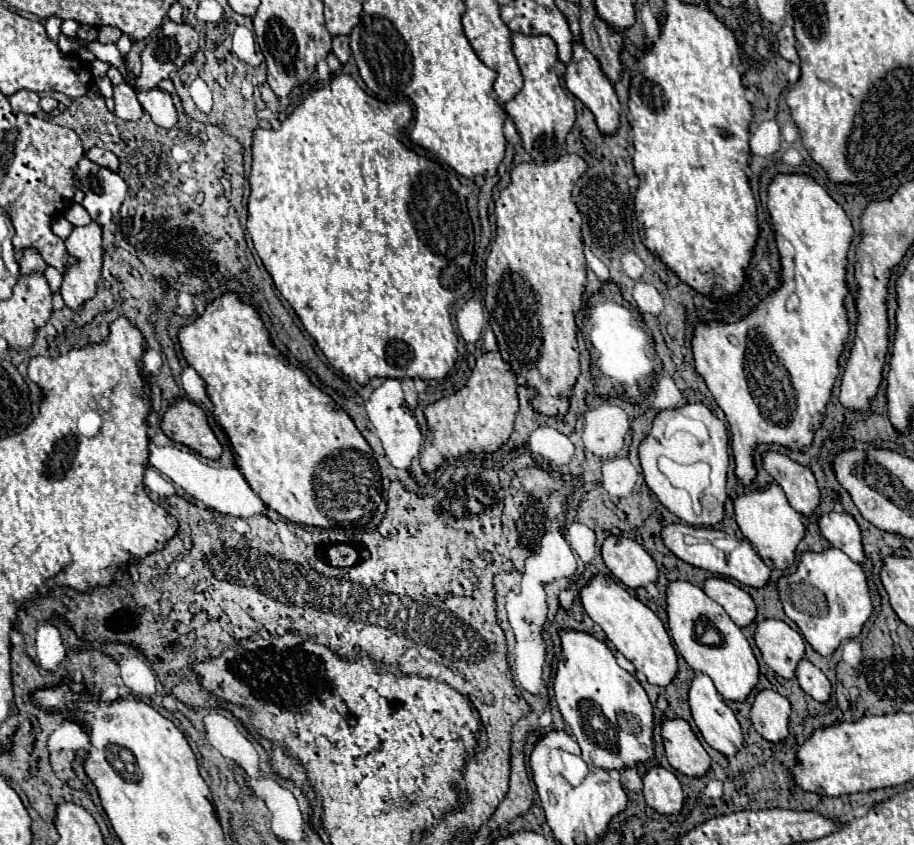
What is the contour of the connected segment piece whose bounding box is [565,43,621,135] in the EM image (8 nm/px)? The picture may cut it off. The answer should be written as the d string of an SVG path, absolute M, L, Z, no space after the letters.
M575 43L573 45L573 59L567 65L567 73L565 73L565 85L569 89L569 93L573 93L593 115L597 121L597 127L603 135L615 133L619 129L619 101L615 95L613 85L609 83L609 79L603 75L599 61L585 49L583 43Z

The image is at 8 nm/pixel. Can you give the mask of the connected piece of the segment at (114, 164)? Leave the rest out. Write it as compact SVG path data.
M93 147L85 153L95 165L99 167L107 167L111 171L119 171L119 159L111 153L111 151L105 151L105 149L99 149L99 147Z

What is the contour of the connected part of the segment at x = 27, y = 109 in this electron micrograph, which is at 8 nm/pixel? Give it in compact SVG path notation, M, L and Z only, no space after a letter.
M17 91L15 95L9 97L11 101L11 107L17 109L17 111L23 111L23 113L39 113L41 107L39 107L39 95L33 93L33 91Z

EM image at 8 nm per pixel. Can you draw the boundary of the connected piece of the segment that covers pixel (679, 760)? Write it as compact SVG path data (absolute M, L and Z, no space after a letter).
M665 719L661 735L667 759L675 771L687 777L703 777L711 769L711 759L687 721Z

